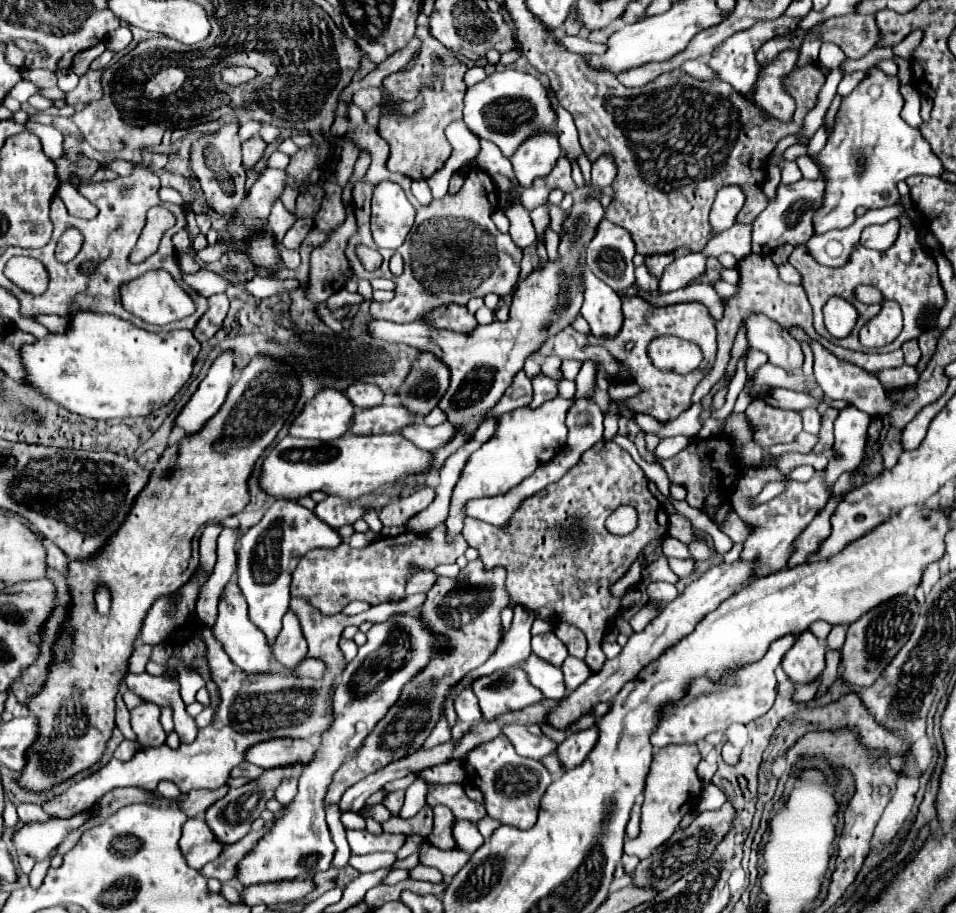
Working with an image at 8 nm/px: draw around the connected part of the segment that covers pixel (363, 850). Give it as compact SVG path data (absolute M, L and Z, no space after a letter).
M348 829L346 835L348 835L348 843L354 855L366 855L366 853L376 853L376 851L396 853L406 839L406 835L388 835L388 833L374 835L368 829L360 829L360 831Z

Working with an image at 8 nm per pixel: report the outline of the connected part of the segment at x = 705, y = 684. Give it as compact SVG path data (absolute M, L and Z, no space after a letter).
M782 637L772 643L772 647L766 651L766 655L748 667L738 669L734 675L726 675L722 683L710 683L708 679L696 679L690 685L688 695L674 703L666 711L666 715L660 719L658 729L652 735L654 747L666 747L670 743L682 745L682 743L698 743L712 731L726 731L732 723L750 723L758 717L762 717L772 705L776 697L776 667L780 665L786 651L794 645L796 637Z

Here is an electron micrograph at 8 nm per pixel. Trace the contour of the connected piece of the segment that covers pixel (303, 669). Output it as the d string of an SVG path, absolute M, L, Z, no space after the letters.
M306 657L306 659L296 667L296 675L298 675L298 677L322 679L324 673L326 673L326 665L324 665L320 659L310 659L310 657Z

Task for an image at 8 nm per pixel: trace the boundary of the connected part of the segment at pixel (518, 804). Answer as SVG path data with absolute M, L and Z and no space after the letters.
M498 735L490 743L482 743L474 751L470 751L470 755L466 755L464 769L470 783L474 783L482 791L490 817L518 829L530 829L536 823L540 799L552 783L550 773L540 761L520 757L508 739L504 735Z

